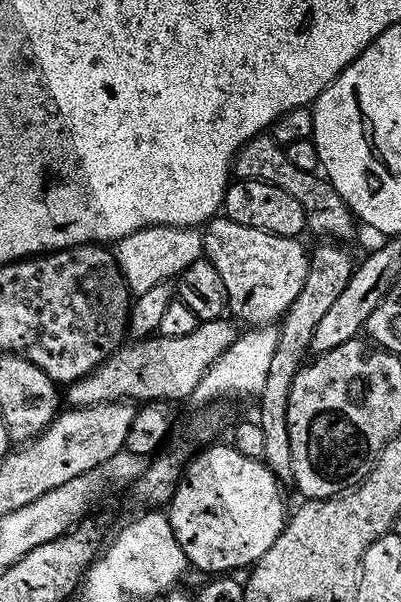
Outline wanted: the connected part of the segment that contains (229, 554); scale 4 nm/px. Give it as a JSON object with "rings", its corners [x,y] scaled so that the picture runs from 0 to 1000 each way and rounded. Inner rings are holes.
{"rings":[[[574,739],[534,741],[519,754],[499,752],[474,769],[461,799],[439,812],[424,836],[421,859],[441,897],[489,949],[526,953],[516,957],[576,957],[589,952],[584,947],[623,949],[681,910],[718,874],[721,847],[706,836],[698,796],[663,766],[611,757]]]}

